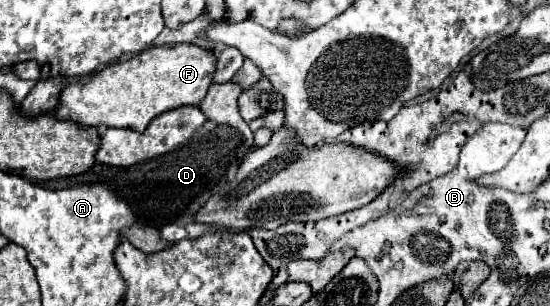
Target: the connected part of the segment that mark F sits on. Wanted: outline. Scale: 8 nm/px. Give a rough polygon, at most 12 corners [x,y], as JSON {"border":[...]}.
{"border":[[174,43],[64,87],[54,117],[142,133],[200,105],[214,51]]}

